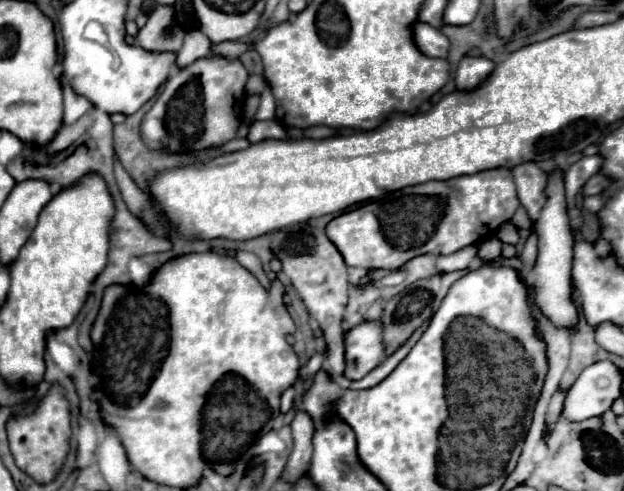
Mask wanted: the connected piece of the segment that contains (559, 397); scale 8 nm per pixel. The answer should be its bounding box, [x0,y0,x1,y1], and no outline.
[543,392,565,440]

